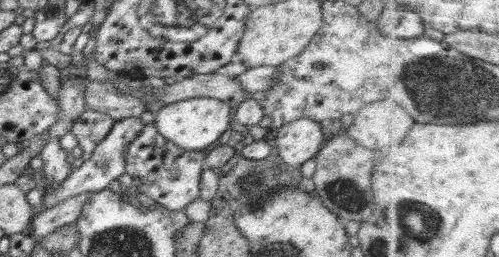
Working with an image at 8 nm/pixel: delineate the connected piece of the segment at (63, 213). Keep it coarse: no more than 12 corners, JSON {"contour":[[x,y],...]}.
{"contour":[[94,192],[35,214],[27,235],[39,240],[75,224]]}

